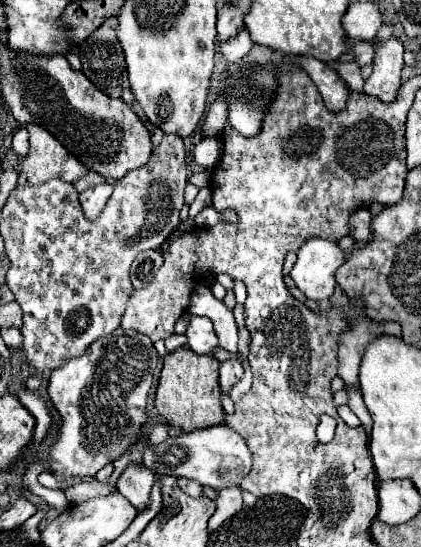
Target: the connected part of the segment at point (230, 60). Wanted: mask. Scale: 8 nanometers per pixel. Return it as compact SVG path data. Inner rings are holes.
M241 29L235 37L231 37L231 41L219 43L219 51L227 65L235 65L239 59L243 59L251 51L251 47L253 47L253 41L245 29Z

